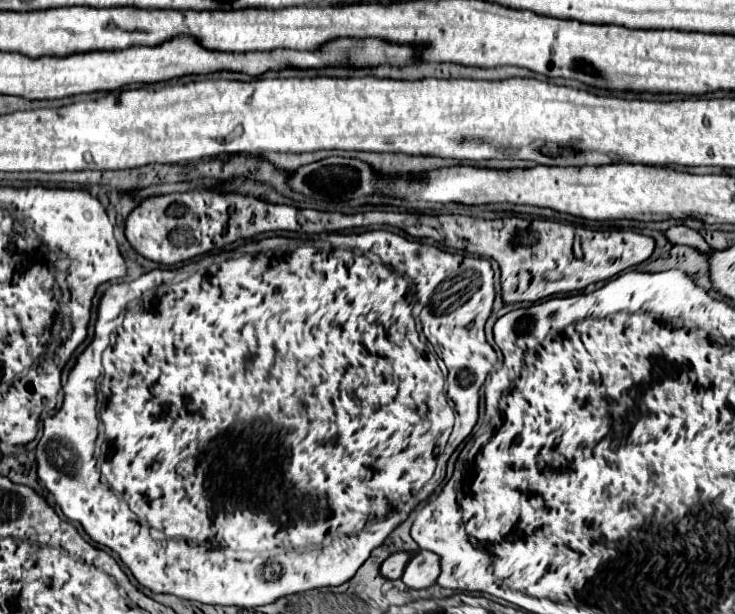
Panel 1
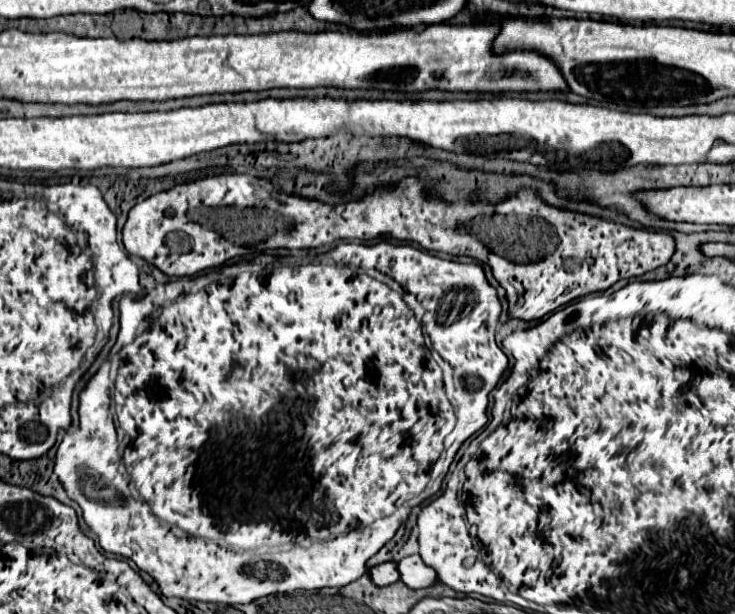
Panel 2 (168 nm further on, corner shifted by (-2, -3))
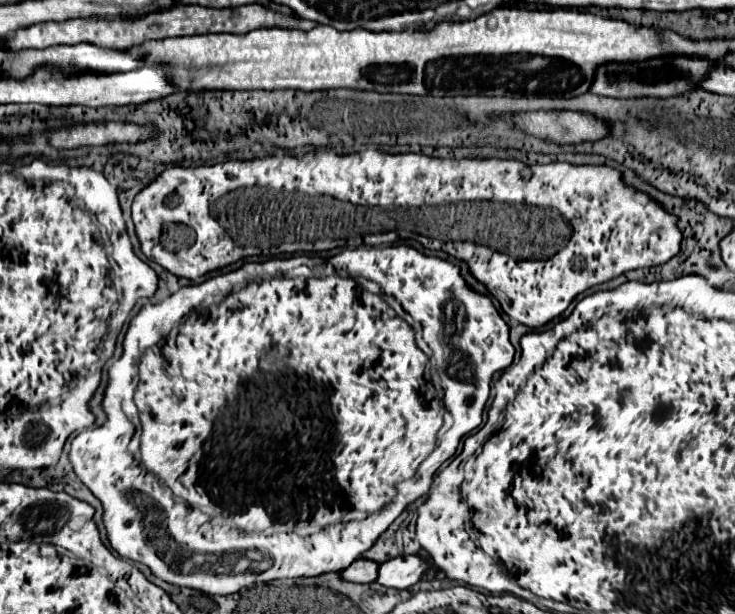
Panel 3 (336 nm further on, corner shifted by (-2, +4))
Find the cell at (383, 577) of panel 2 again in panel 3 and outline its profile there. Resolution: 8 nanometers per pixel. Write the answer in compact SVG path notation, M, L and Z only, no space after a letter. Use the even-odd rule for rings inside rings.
M359 559L355 565L351 565L351 569L345 569L341 577L355 583L373 583L379 577L379 563L371 559Z

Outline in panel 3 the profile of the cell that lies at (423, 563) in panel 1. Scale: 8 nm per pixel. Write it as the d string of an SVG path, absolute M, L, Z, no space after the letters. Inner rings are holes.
M399 555L391 561L381 563L379 567L381 569L377 583L393 589L407 589L419 583L433 565L421 555Z

